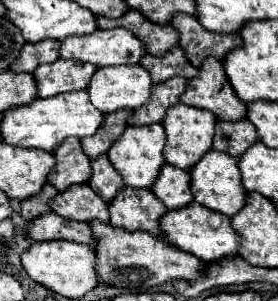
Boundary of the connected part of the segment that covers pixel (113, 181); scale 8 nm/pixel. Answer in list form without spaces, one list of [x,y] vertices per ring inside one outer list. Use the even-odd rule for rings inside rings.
[[[97,157],[93,161],[93,179],[89,179],[89,187],[107,203],[115,199],[115,195],[125,187],[123,177],[111,165],[109,157]]]

